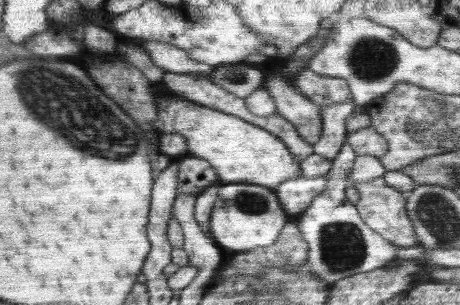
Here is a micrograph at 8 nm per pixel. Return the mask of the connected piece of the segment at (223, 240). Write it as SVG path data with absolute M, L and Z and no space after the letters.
M227 183L218 190L209 222L213 239L220 248L244 252L274 244L290 220L273 189L250 183Z

